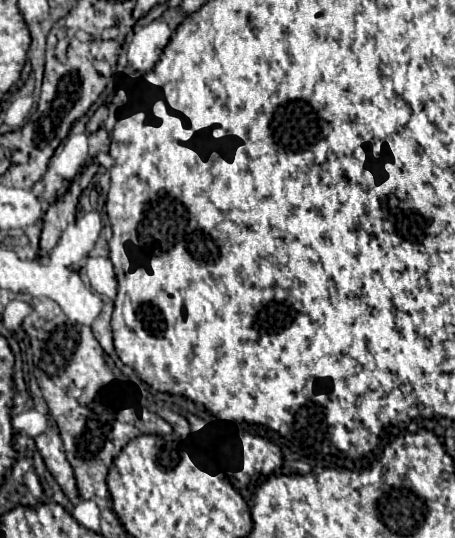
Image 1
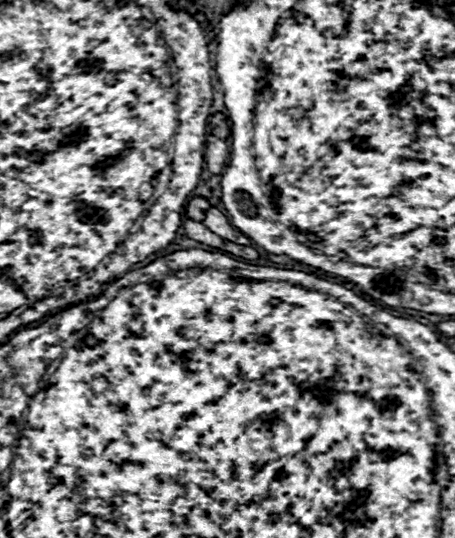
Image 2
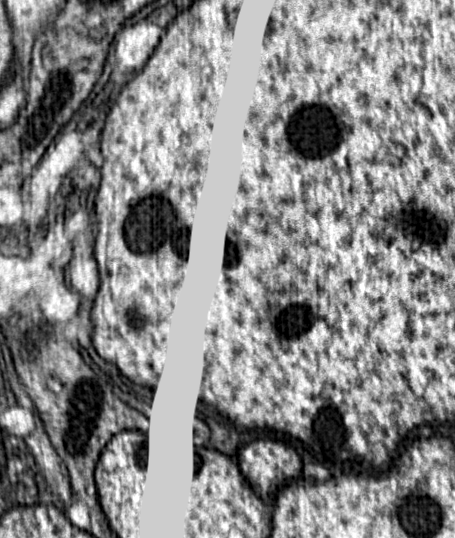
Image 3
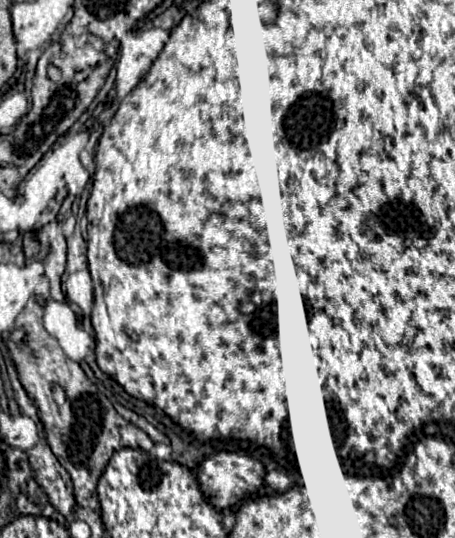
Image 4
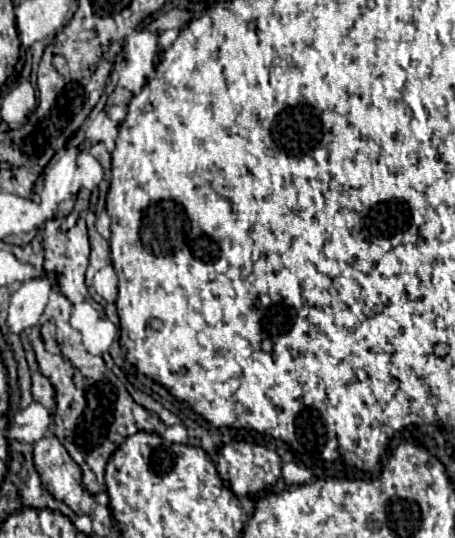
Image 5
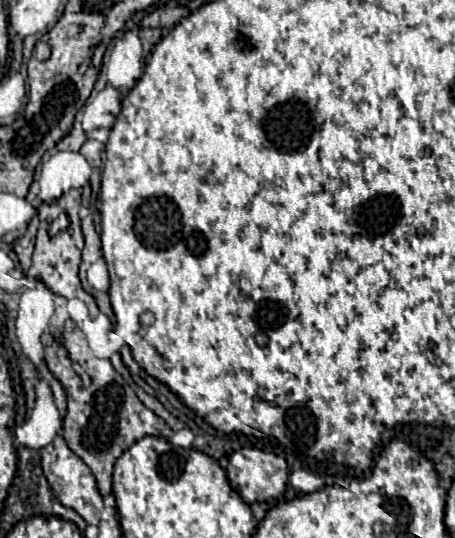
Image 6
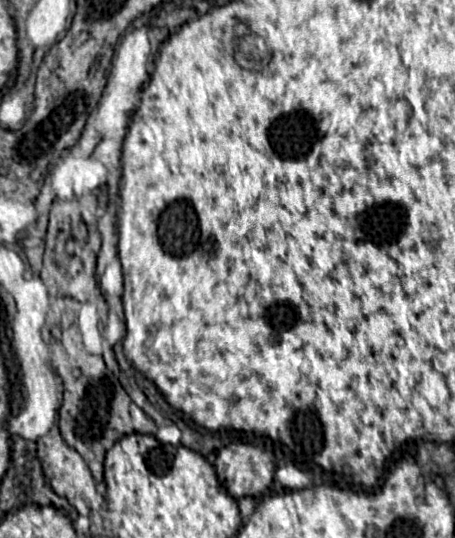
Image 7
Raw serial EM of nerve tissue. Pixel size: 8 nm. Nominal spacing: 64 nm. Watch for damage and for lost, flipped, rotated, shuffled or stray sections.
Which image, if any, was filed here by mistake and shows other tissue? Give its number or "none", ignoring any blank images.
2

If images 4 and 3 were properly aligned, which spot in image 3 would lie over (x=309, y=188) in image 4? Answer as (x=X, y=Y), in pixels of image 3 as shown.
(x=325, y=196)

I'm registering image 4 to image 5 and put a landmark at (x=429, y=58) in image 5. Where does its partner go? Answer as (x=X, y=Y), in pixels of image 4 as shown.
(x=441, y=49)

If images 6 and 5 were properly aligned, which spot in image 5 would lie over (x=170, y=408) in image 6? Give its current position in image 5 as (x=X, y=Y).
(x=161, y=403)

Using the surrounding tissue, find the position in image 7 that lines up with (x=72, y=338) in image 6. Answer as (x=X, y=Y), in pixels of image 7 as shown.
(x=68, y=334)

